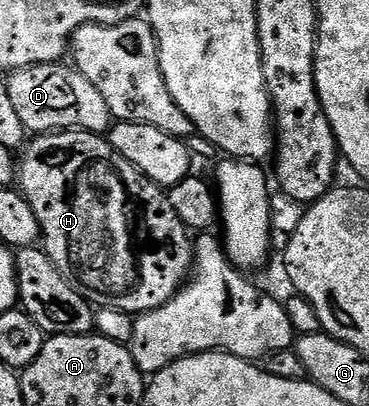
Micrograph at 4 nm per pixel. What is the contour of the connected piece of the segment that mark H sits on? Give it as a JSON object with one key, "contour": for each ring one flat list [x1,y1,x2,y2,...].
{"contour":[[56,130,49,134,32,137,26,143,22,154,17,162,17,186,23,197,27,199,28,204,33,208,33,212,39,221,42,249,46,250,47,255,51,257,51,263,63,273,63,277,88,302,99,308,111,306,114,310,121,310,126,314,138,316,161,308,174,294,178,294,183,289,193,273,195,264,195,247,192,235,184,222,177,216,177,212,173,210,168,191,164,187,158,186,156,182,149,181,139,169,133,164,129,164,129,160,125,160,125,156,118,154,104,135,91,134,88,130]]}

